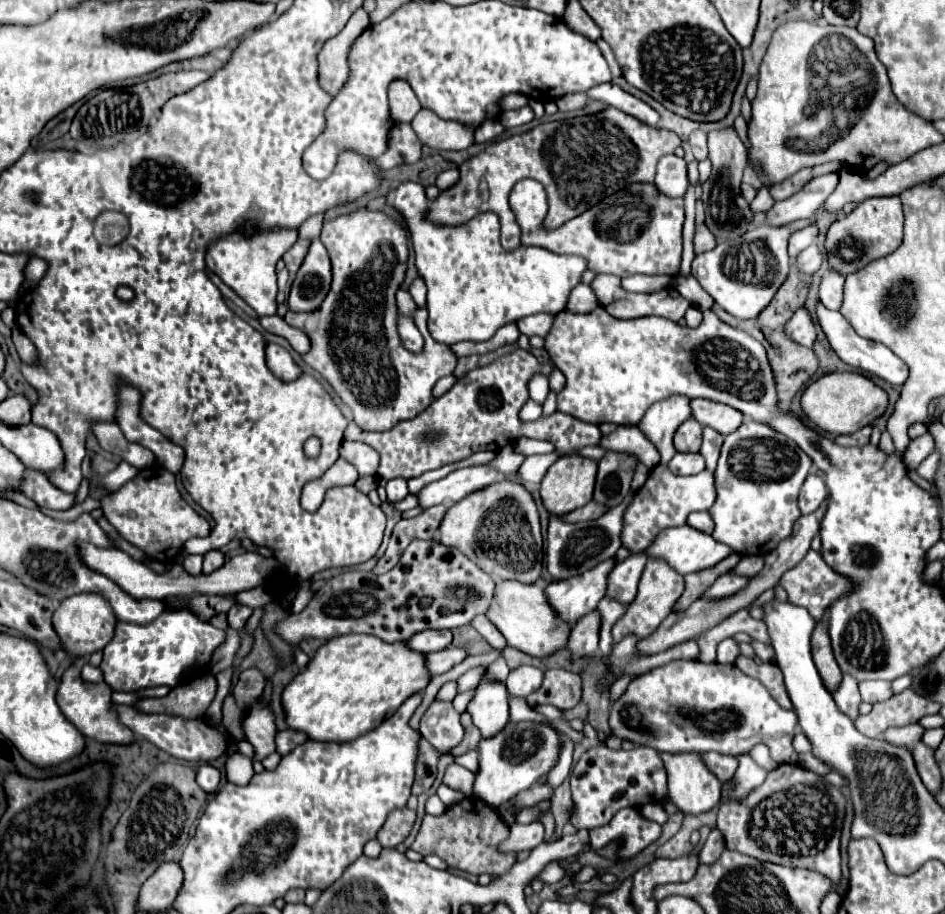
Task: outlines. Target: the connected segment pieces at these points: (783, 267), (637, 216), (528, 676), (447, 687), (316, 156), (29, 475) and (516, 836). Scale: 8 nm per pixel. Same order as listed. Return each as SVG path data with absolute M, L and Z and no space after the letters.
M813 217L779 227L773 225L755 227L745 235L741 235L739 239L723 241L715 249L695 255L691 275L727 313L735 315L737 319L755 319L767 307L769 299L775 295L775 291L789 273L791 265L787 255L787 239L791 237L791 233L811 223L815 223Z
M533 179L517 183L509 195L511 209L521 225L521 245L543 247L561 255L579 255L587 259L587 269L595 273L611 273L617 277L643 275L677 275L681 263L681 229L685 221L683 199L669 199L655 185L637 183L621 193L613 193L583 215L567 221L555 231L543 231L541 221L547 214L545 187Z
M521 665L509 673L505 685L511 697L527 697L533 691L537 691L537 687L541 687L541 681L543 681L541 669L531 665Z
M449 681L449 683L445 683L445 685L439 689L437 701L451 701L455 695L457 695L457 683L455 683L455 681Z
M411 1L407 5L403 5L401 9L397 9L393 15L389 15L385 21L377 23L377 25L369 25L357 39L355 43L351 45L349 49L349 77L347 81L343 83L343 87L339 89L337 97L333 99L329 111L327 111L327 123L329 127L325 129L325 135L319 135L313 145L303 153L303 167L305 171L313 177L313 179L327 179L333 171L333 163L337 161L337 151L341 151L341 147L353 147L355 151L361 151L363 155L371 155L371 157L379 157L387 151L387 145L389 145L389 133L395 125L395 121L391 119L389 115L389 101L387 101L387 87L393 79L407 79L409 85L413 85L413 91L417 93L421 105L425 109L431 109L435 111L441 119L449 119L449 121L457 121L457 123L463 123L463 125L471 125L471 127L479 127L483 121L487 119L497 119L501 115L501 99L509 93L523 93L527 97L535 97L539 101L549 101L551 99L551 91L553 91L553 99L561 97L561 95L567 95L567 93L579 93L579 91L587 91L589 87L597 85L597 83L607 83L611 81L611 71L607 67L607 61L603 59L599 47L587 39L585 35L581 33L575 33L571 31L563 19L559 17L553 17L553 15L547 15L543 11L537 11L537 9L529 9L529 7L511 7L511 5L505 5L501 1L477 1L477 3L471 3L471 5L463 5L463 7L453 7L453 5L447 5L447 3L441 3L441 1Z
M27 469L25 473L25 487L21 487L21 493L33 499L43 509L71 509L75 505L75 495L65 493L59 487L55 487L45 473Z
M535 821L529 825L519 825L513 823L511 825L511 835L505 839L505 843L501 843L501 851L527 851L527 849L535 849L545 837L545 827Z

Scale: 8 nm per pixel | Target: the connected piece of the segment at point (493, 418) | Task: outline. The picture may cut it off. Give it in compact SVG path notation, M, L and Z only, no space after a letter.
M517 349L491 365L469 371L415 419L401 421L385 432L365 432L351 421L344 432L344 440L371 445L381 457L377 475L385 481L393 477L411 479L423 471L457 463L479 451L499 451L519 437L549 441L561 455L575 455L581 447L599 445L601 431L598 425L579 421L561 411L547 417L543 415L533 423L523 423L519 419L521 407L529 399L527 381L537 369L537 359L529 351Z

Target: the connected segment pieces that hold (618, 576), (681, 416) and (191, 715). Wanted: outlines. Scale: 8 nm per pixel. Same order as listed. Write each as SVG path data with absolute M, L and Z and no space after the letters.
M643 553L629 555L625 561L617 563L607 577L605 597L615 599L623 605L629 605L637 593L637 581L643 573L647 557Z
M677 395L673 399L665 399L665 401L655 403L653 407L649 407L649 411L643 415L641 423L637 425L641 429L641 433L661 453L661 463L663 465L667 465L669 459L677 451L675 445L673 445L673 433L689 417L691 417L689 399Z
M203 675L171 689L165 697L145 697L135 703L141 713L167 713L183 719L199 719L205 715L215 697L215 675Z

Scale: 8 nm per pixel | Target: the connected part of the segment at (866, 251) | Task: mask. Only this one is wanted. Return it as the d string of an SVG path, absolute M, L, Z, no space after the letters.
M871 197L859 203L845 219L835 221L825 239L825 259L831 271L851 275L863 269L867 263L893 253L903 241L903 209L901 199L893 197Z

